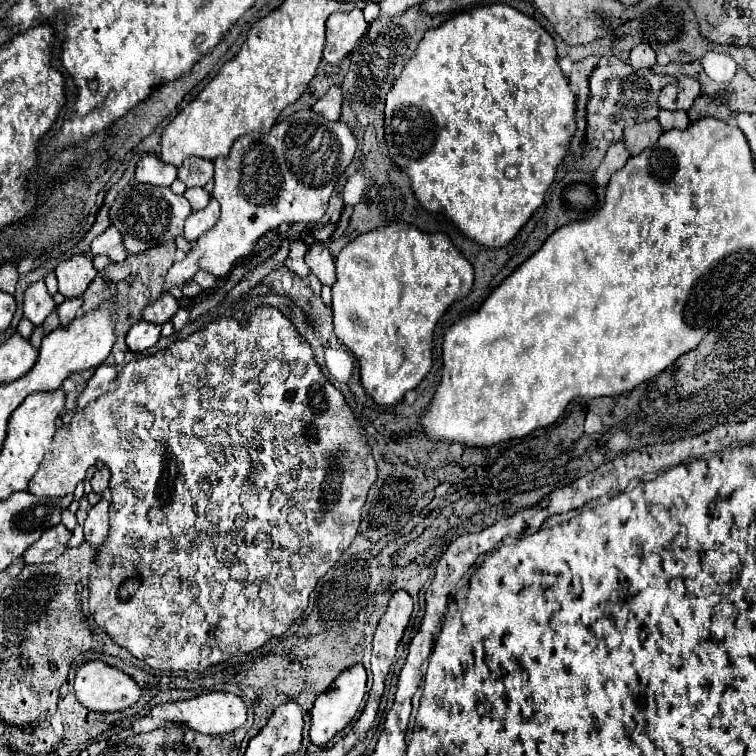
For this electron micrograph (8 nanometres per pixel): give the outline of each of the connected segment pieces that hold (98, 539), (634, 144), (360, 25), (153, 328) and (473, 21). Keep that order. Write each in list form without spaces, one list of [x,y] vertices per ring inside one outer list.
[[[100,500],[94,508],[88,510],[88,518],[84,522],[84,540],[92,548],[100,548],[100,544],[104,544],[104,540],[108,538],[108,530],[108,502]]]
[[[656,120],[640,122],[640,124],[624,130],[624,144],[626,144],[630,156],[638,156],[646,148],[652,148],[658,142],[660,134],[662,134],[662,130]]]
[[[362,10],[336,12],[326,20],[326,46],[324,60],[328,64],[340,64],[366,32],[366,20]]]
[[[146,320],[134,324],[126,334],[126,344],[132,352],[144,352],[152,348],[158,340],[160,340],[160,326],[148,324]]]
[[[490,4],[490,6],[472,8],[468,12],[456,14],[454,18],[446,20],[442,26],[428,30],[420,40],[416,54],[408,60],[402,74],[396,78],[392,90],[388,92],[386,116],[384,116],[384,140],[386,140],[388,156],[400,170],[404,170],[410,176],[412,190],[418,202],[428,212],[438,212],[444,218],[448,218],[472,242],[490,248],[500,248],[506,242],[510,242],[532,218],[532,214],[544,204],[544,194],[550,188],[556,168],[566,156],[566,150],[570,146],[570,136],[566,132],[566,126],[574,120],[574,100],[576,98],[568,88],[568,80],[564,78],[558,66],[554,40],[534,18],[518,12],[508,4]]]

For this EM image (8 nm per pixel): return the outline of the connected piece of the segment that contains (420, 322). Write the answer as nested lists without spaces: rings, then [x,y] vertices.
[[[406,222],[390,224],[390,226],[384,226],[380,230],[372,230],[368,234],[362,234],[362,236],[358,236],[356,240],[352,240],[350,244],[346,244],[342,248],[342,252],[336,256],[336,284],[332,286],[334,332],[336,332],[338,340],[356,356],[356,360],[360,364],[360,384],[366,390],[366,394],[372,396],[372,400],[376,404],[380,404],[380,406],[392,406],[392,404],[400,402],[408,390],[414,390],[422,382],[422,378],[432,368],[432,334],[434,334],[436,322],[440,320],[440,316],[448,310],[448,306],[452,302],[456,302],[458,298],[470,294],[472,282],[474,282],[472,264],[454,248],[454,244],[444,234],[426,234],[426,232],[418,230],[416,226],[408,226]]]

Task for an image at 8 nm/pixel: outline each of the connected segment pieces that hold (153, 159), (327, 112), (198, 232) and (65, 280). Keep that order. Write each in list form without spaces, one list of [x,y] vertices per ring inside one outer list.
[[[146,154],[136,166],[136,180],[154,186],[170,186],[176,180],[176,170],[176,166],[162,162],[158,156]]]
[[[334,86],[312,106],[312,110],[322,114],[326,120],[338,120],[340,118],[340,106],[342,106],[342,92],[338,86]]]
[[[212,198],[208,208],[192,212],[186,218],[186,226],[184,226],[184,238],[188,242],[196,242],[202,234],[206,234],[208,230],[212,230],[216,226],[216,220],[220,218],[220,204]]]
[[[78,254],[70,260],[60,262],[54,274],[58,278],[58,286],[64,298],[80,298],[90,286],[90,280],[94,280],[98,272],[92,266],[92,258]]]

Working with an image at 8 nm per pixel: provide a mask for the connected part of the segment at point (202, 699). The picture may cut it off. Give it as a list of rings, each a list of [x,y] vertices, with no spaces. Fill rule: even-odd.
[[[210,692],[210,694],[202,694],[190,700],[182,700],[182,702],[166,702],[160,706],[154,706],[152,712],[138,720],[138,732],[142,732],[144,728],[144,720],[148,722],[150,728],[162,728],[168,726],[168,722],[184,726],[184,728],[192,728],[200,734],[212,734],[212,736],[220,736],[220,734],[228,734],[236,728],[240,728],[246,722],[246,704],[236,696],[236,694],[226,694],[226,692]]]

